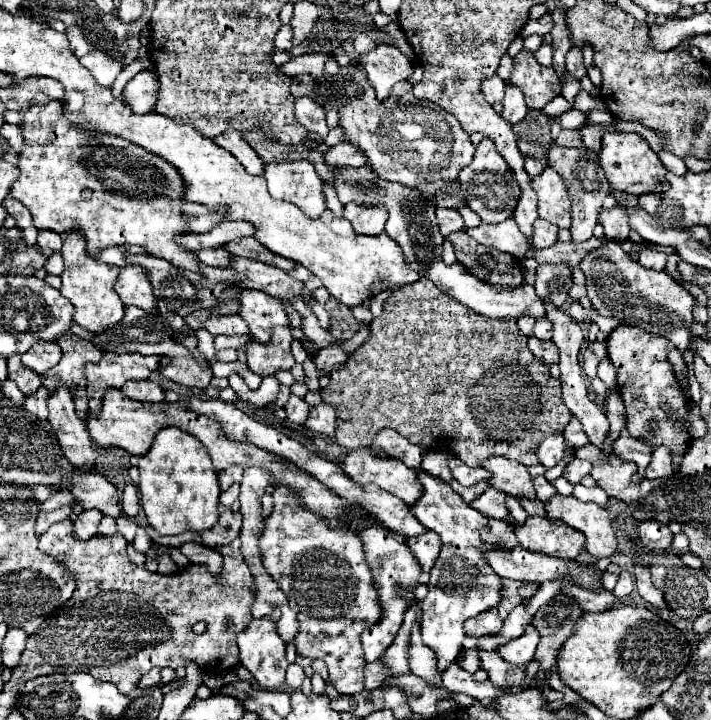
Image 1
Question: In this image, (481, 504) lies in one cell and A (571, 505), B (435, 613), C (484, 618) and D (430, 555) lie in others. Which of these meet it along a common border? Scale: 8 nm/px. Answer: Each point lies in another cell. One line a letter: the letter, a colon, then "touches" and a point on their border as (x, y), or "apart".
A: apart
B: touches (478, 510)
C: apart
D: apart

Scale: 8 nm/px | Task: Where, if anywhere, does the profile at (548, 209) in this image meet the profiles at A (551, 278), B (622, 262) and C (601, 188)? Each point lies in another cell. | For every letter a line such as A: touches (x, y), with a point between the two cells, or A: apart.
A: apart
B: apart
C: touches (566, 190)

